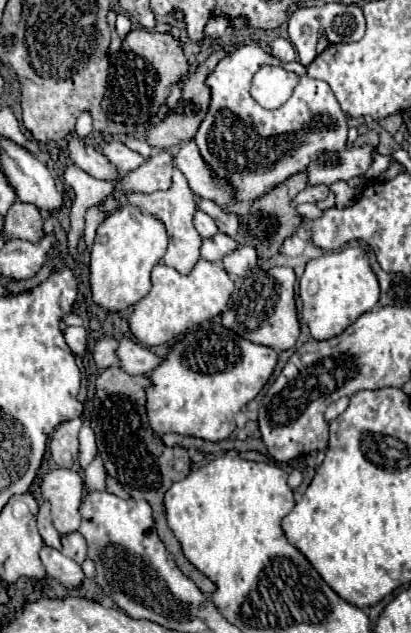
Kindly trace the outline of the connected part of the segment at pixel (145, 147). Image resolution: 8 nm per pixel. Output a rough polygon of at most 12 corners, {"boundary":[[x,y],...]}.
{"boundary":[[121,136],[131,150],[149,158],[153,148],[145,140],[131,140],[129,136]]}

